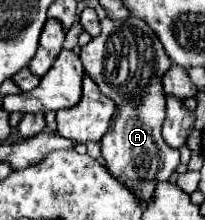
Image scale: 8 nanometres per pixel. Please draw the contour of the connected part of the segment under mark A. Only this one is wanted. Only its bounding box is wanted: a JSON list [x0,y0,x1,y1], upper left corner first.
[80,16,180,204]

